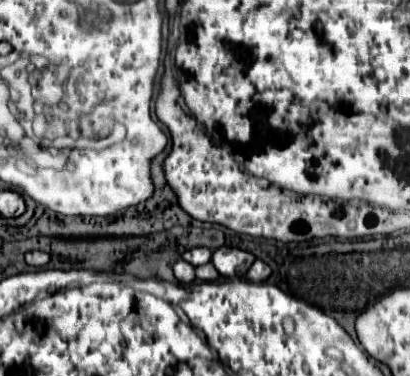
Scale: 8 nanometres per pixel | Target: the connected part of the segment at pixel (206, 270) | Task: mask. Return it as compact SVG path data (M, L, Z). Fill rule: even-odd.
M211 263L199 265L195 269L195 273L197 273L197 279L201 279L201 281L215 281L215 279L219 279L219 273L217 273L217 269Z

